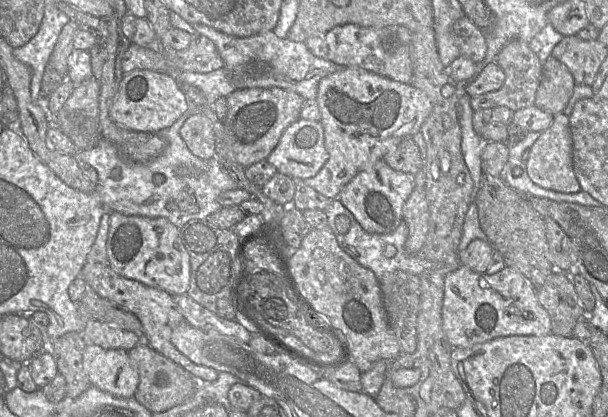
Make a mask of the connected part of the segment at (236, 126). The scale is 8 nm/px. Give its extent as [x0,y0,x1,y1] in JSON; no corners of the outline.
[222,87,305,168]

